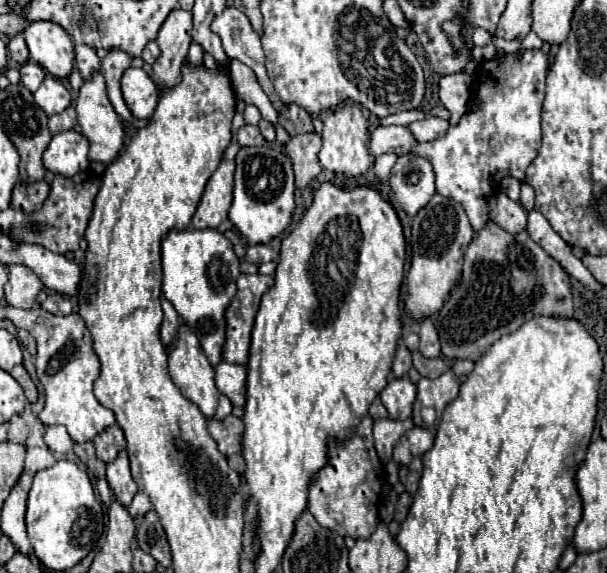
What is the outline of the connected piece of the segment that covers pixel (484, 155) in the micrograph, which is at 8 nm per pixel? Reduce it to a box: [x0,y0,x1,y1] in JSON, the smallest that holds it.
[412,48,548,230]

